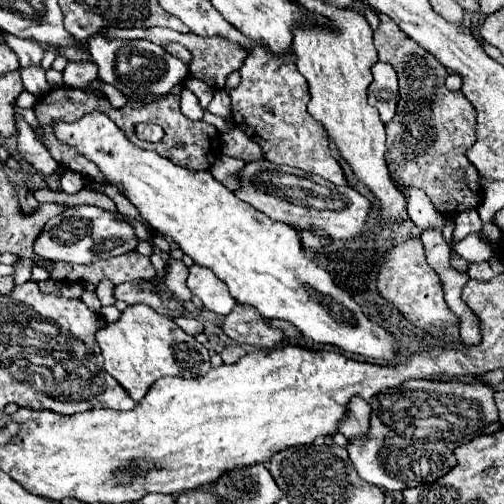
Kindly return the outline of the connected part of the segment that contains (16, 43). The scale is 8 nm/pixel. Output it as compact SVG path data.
M9 35L7 37L7 45L15 51L15 55L19 57L21 61L21 67L37 67L41 65L41 59L43 59L43 49L39 43L33 43L33 41L25 41L25 39L19 39L15 35Z

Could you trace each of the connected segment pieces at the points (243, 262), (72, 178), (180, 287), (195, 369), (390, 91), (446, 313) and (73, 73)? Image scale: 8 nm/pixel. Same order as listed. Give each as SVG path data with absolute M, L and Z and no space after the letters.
M87 113L83 119L73 123L53 121L53 135L57 135L57 141L73 147L81 157L91 159L103 173L105 181L121 189L121 193L137 207L151 229L171 237L183 249L183 253L195 261L195 265L211 269L221 281L227 283L231 295L239 303L255 307L267 319L285 319L293 323L317 345L333 345L341 351L357 353L373 361L389 361L395 355L395 339L383 327L369 321L351 295L333 283L327 271L305 257L299 233L293 227L273 221L249 203L237 199L229 189L225 189L223 183L217 183L209 171L189 171L157 155L155 151L133 145L129 139L125 139L125 133L121 133L119 127L103 113Z
M67 171L63 177L61 177L61 189L69 195L75 195L79 193L83 187L83 181L81 181L81 175L75 173L75 171Z
M169 259L169 265L165 267L165 275L161 279L163 287L169 289L177 299L181 301L191 301L191 291L187 289L185 285L187 281L187 267L183 261L177 261L177 259Z
M143 304L129 305L117 323L109 323L105 329L97 331L97 343L105 359L105 371L119 381L133 401L140 401L147 389L165 375L195 379L211 369L209 351L205 345L179 329L171 317L159 315Z
M375 63L371 71L373 83L369 85L369 105L377 107L383 123L389 123L399 101L397 73L393 71L393 67L389 67L389 63Z
M409 239L405 243L399 243L393 247L385 259L383 267L377 277L377 291L409 319L413 321L419 329L425 329L427 333L443 339L447 345L459 341L459 327L457 327L457 317L447 309L445 299L443 299L443 289L441 283L435 275L435 271L427 265L423 245L419 239Z
M67 63L63 71L63 79L69 87L85 87L89 81L97 79L97 65L89 63Z

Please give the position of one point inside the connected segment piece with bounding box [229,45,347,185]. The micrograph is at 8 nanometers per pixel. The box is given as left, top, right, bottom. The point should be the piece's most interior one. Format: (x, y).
(269, 105)

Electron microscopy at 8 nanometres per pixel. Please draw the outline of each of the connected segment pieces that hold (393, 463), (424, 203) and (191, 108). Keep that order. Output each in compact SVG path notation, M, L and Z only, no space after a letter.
M405 381L401 383L397 389L387 389L379 395L375 395L371 399L371 429L369 429L369 435L365 439L353 439L347 447L349 451L349 459L351 463L355 465L357 473L361 475L361 479L365 479L367 483L373 483L381 489L387 489L387 491L403 491L407 487L419 487L419 485L425 485L425 483L433 483L437 481L439 477L443 477L445 473L449 473L453 467L455 467L455 449L459 445L463 445L465 441L471 441L475 437L479 437L485 427L489 427L491 423L497 423L499 417L497 417L497 405L495 405L495 389L487 387L487 385L481 385L481 383L461 383L461 381Z
M409 189L405 191L407 205L409 205L409 215L413 217L413 223L423 231L423 229L445 229L445 217L439 215L433 207L433 203L427 199L427 195L421 189Z
M183 87L181 91L181 113L187 115L187 119L203 119L203 109L199 107L199 99Z

